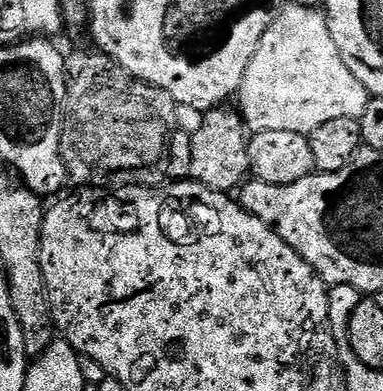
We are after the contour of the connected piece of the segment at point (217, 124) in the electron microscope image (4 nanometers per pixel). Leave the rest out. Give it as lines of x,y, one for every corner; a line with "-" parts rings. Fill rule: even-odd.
214,108
202,117
199,125
192,131
193,147
191,160
187,163
192,181
202,182
207,188
222,192
233,192
250,177
249,138
245,119
236,109

